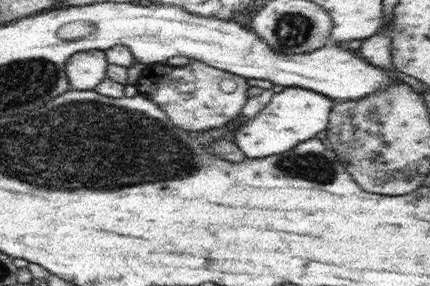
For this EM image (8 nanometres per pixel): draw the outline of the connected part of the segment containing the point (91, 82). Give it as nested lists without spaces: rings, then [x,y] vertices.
[[[102,50],[76,52],[65,63],[66,78],[76,90],[94,90],[107,76],[108,66]]]

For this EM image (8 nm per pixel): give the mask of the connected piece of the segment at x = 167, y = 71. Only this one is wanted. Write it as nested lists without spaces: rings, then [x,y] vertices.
[[[192,60],[188,66],[150,64],[137,81],[139,98],[154,101],[174,125],[195,135],[221,128],[241,114],[249,99],[247,78]]]

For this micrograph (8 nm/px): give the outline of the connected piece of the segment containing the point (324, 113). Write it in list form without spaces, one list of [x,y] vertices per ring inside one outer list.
[[[285,87],[283,91],[273,94],[271,103],[264,110],[261,110],[254,119],[249,122],[242,122],[238,128],[234,129],[234,142],[248,158],[264,158],[264,156],[288,152],[301,142],[310,140],[318,135],[318,132],[327,129],[333,105],[334,101],[329,96],[324,96],[324,94],[319,92],[314,92],[304,87]]]

